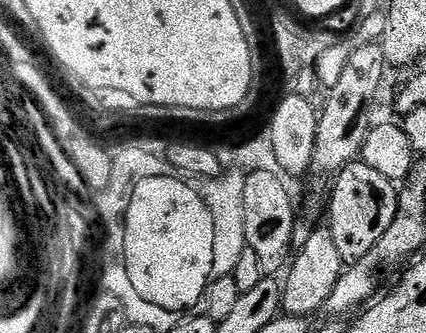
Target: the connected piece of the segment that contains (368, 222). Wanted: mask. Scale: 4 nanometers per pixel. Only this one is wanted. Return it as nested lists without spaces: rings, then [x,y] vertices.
[[[360,159],[344,165],[334,181],[337,182],[333,185],[333,194],[327,197],[327,228],[331,239],[335,239],[335,248],[339,250],[342,262],[352,263],[363,259],[363,255],[383,239],[387,227],[395,223],[399,189]]]

